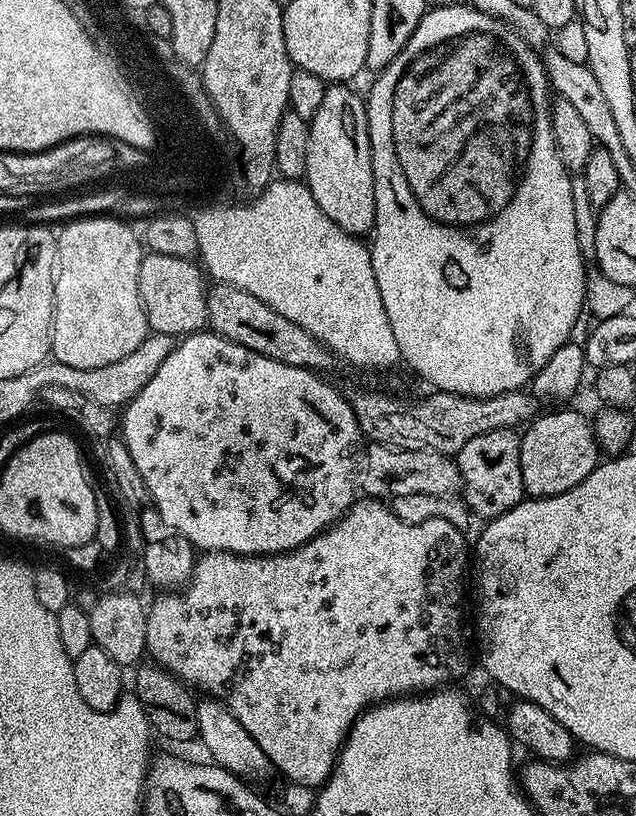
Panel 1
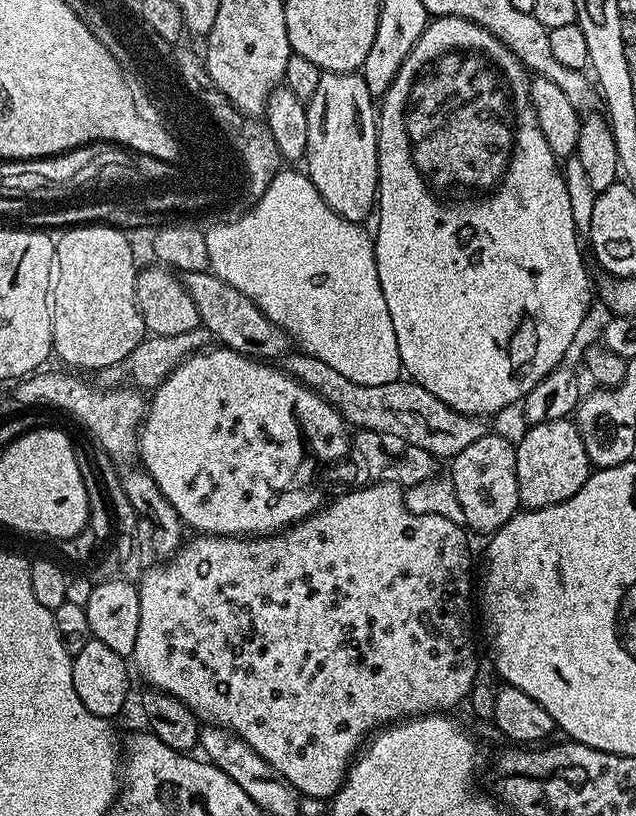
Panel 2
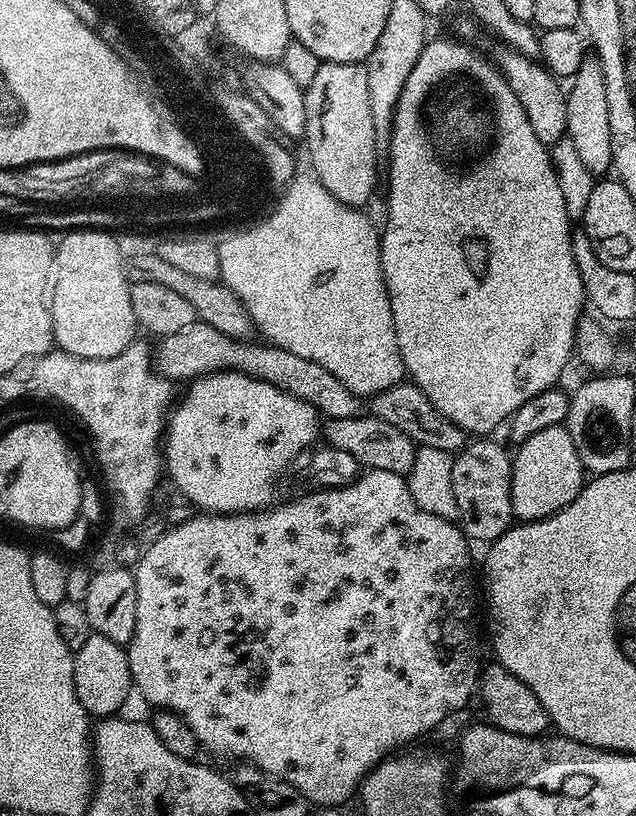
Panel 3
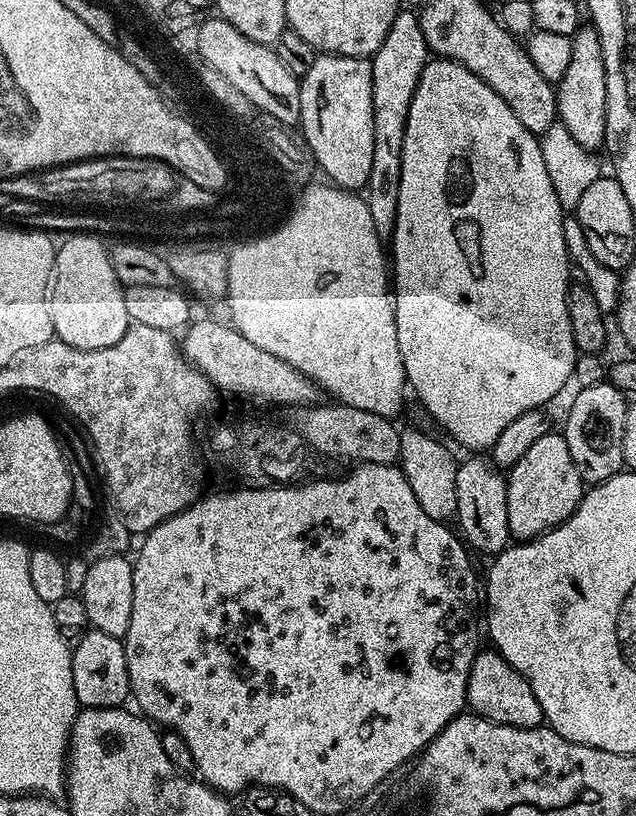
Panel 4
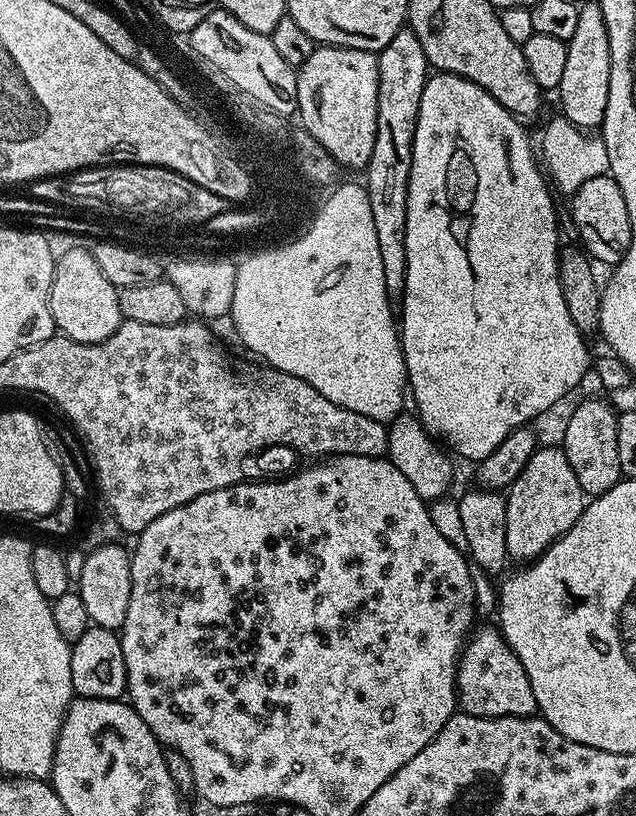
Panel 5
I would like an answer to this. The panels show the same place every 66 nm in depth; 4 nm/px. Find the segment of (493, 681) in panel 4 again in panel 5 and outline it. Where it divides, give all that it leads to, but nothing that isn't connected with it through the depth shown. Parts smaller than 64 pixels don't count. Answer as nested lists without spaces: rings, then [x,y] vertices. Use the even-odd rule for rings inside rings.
[[[477,627],[469,635],[464,651],[460,653],[460,666],[456,669],[456,698],[458,708],[466,716],[534,716],[538,709],[530,678],[522,670],[522,662],[510,650],[499,627]]]

